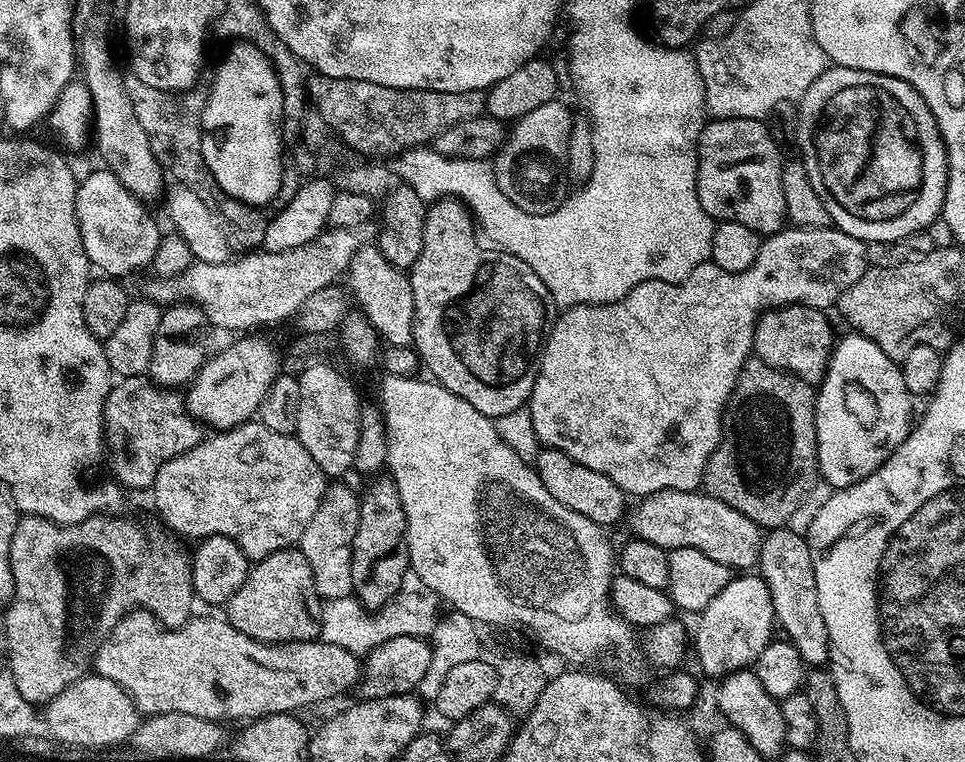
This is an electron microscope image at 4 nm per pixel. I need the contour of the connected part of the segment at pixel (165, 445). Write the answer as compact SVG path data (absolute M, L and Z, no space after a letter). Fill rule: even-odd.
M147 375L125 376L113 383L104 403L104 434L107 447L110 449L111 475L117 484L128 490L131 488L151 489L154 478L165 460L193 448L206 436L201 422L188 412L185 397L171 387L153 383Z

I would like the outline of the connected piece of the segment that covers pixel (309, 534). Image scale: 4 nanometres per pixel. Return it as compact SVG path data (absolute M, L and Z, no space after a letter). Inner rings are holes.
M336 484L333 488L332 485L325 487L320 505L314 510L314 518L300 535L298 548L306 556L306 560L313 571L316 595L325 601L337 600L352 592L352 543L354 542L354 530L358 530L359 513L360 497L355 491L352 493L344 484Z

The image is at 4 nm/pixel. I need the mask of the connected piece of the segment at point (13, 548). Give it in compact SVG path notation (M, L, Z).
M24 514L19 517L16 521L16 529L14 530L14 534L12 535L12 541L10 542L10 570L14 576L14 586L16 587L16 592L12 596L12 599L7 601L6 607L8 608L4 612L4 644L8 647L8 664L6 664L7 669L12 673L12 677L16 680L16 685L18 686L18 690L22 690L22 696L30 701L34 706L44 706L47 705L49 700L52 700L58 693L62 691L66 686L74 683L74 681L79 680L81 676L87 673L89 664L90 664L90 656L89 653L85 653L83 648L80 646L79 642L75 640L74 634L76 632L74 626L76 621L82 620L84 623L88 624L94 630L102 630L101 632L111 631L111 628L117 624L120 620L121 616L125 615L133 606L139 606L152 613L153 616L156 617L157 620L160 621L161 625L165 628L171 628L173 630L179 630L185 625L189 623L190 617L188 617L188 611L192 608L192 600L194 601L194 593L192 591L192 561L190 559L189 553L186 551L183 552L180 549L181 541L176 538L172 538L174 540L167 540L166 537L160 536L155 540L152 536L147 536L146 533L143 532L142 529L139 528L138 525L135 524L132 520L123 520L120 517L120 514L97 514L95 516L90 516L84 519L83 521L73 524L73 525L58 525L53 524L50 520L44 520L41 516L34 516L31 514Z

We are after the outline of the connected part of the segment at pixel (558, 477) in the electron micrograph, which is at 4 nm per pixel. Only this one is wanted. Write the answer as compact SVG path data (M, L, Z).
M547 447L540 450L535 456L534 467L542 486L546 486L546 490L550 490L550 494L554 494L562 506L570 506L570 510L582 514L582 518L590 518L590 522L601 526L609 526L620 515L625 515L626 493L613 480L606 478L606 474L598 474L598 470L590 470L590 466L582 466L562 450Z

